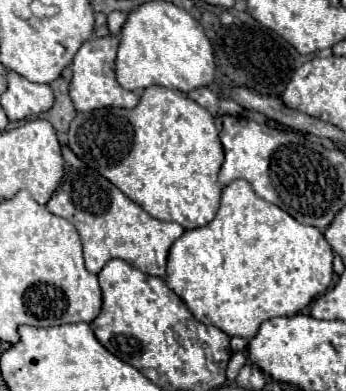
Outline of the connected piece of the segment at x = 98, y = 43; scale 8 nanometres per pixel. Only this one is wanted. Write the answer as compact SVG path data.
M105 36L105 38L89 38L75 54L73 58L73 76L69 82L69 96L73 100L73 106L77 112L89 112L109 106L119 108L133 108L139 102L139 96L135 92L129 92L121 88L115 80L115 54L117 54L119 38L117 36Z

